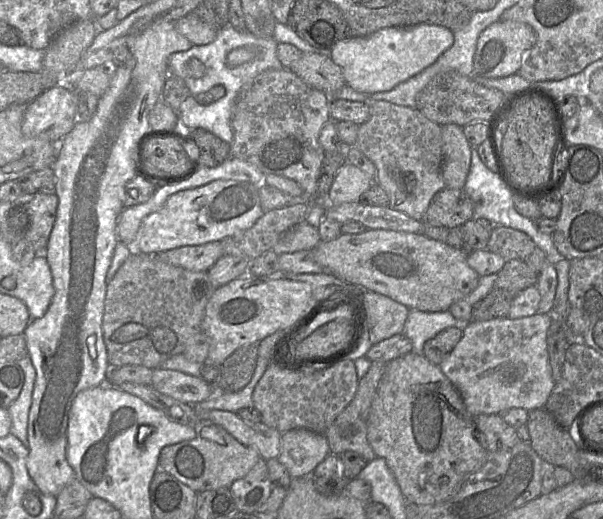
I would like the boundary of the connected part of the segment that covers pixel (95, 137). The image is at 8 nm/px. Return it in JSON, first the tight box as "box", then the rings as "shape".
{"box":[24,18,192,496],"shape":[[[159,18],[141,32],[128,37],[130,59],[117,67],[110,85],[99,97],[94,114],[86,121],[78,121],[59,142],[58,154],[52,165],[55,175],[55,195],[58,198],[56,220],[46,247],[54,295],[46,314],[32,319],[24,331],[27,354],[36,370],[32,405],[28,418],[27,470],[40,492],[57,496],[75,476],[67,459],[67,430],[69,412],[76,396],[83,390],[108,383],[109,366],[103,336],[103,316],[107,292],[107,272],[116,244],[117,223],[124,207],[126,184],[140,173],[140,147],[149,135],[149,113],[161,99],[168,76],[169,56],[186,51],[192,43],[176,30],[173,20]]]}

